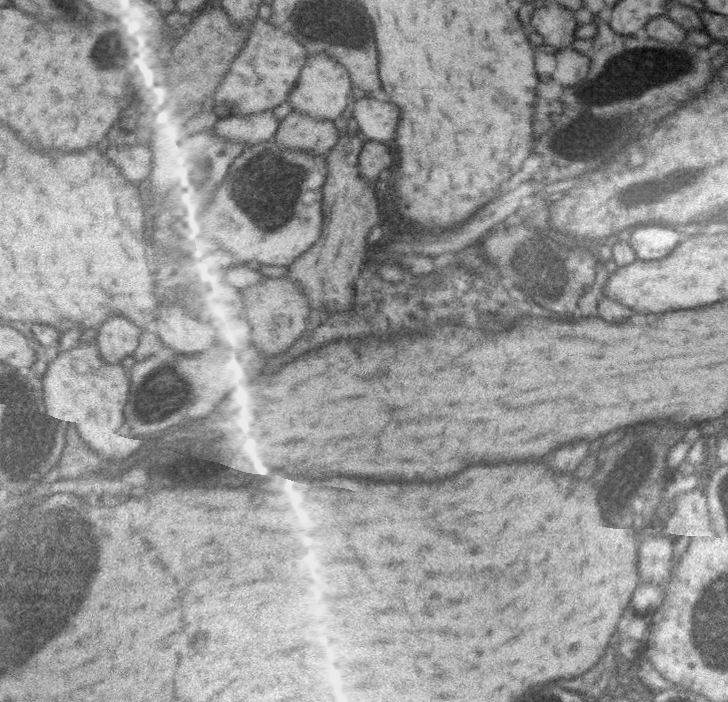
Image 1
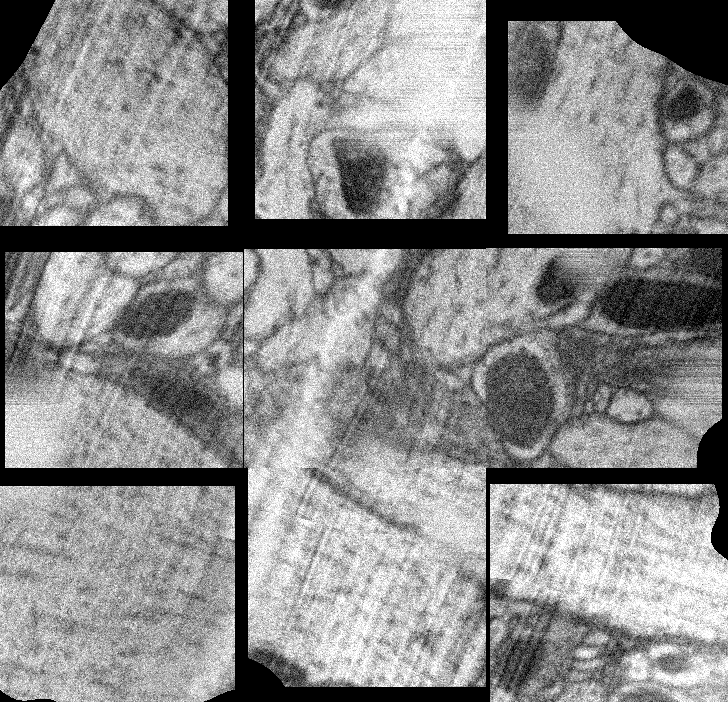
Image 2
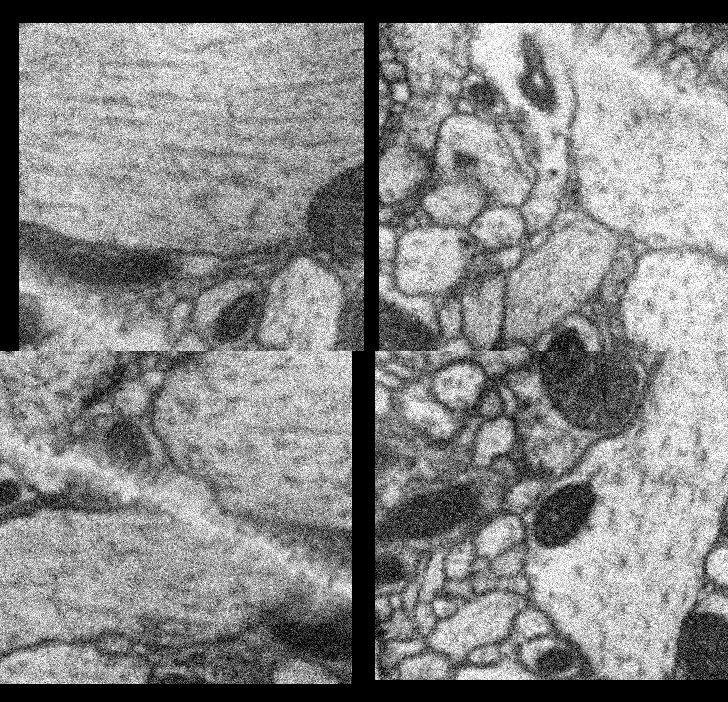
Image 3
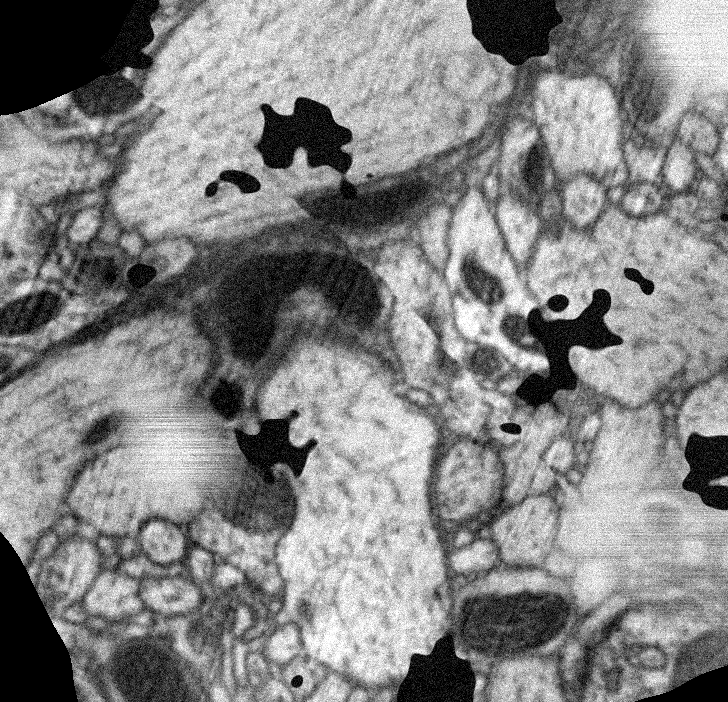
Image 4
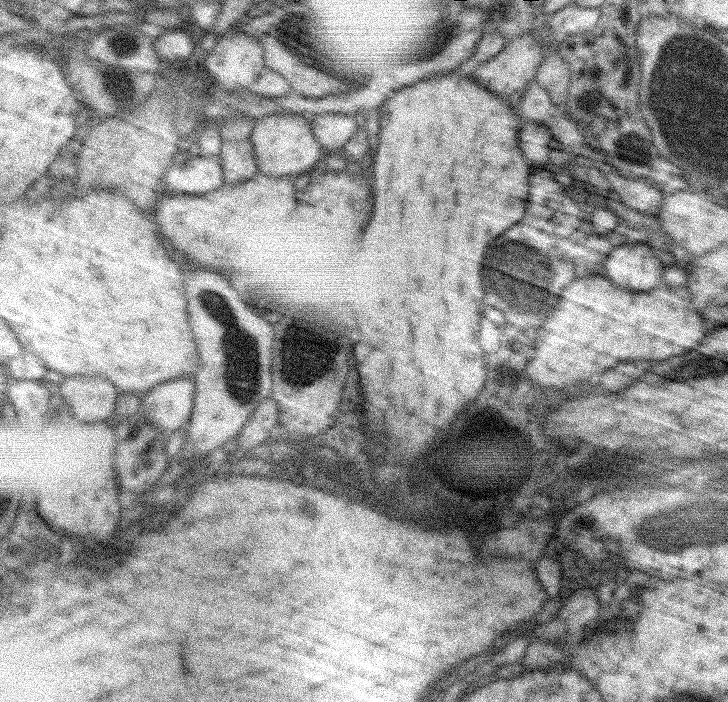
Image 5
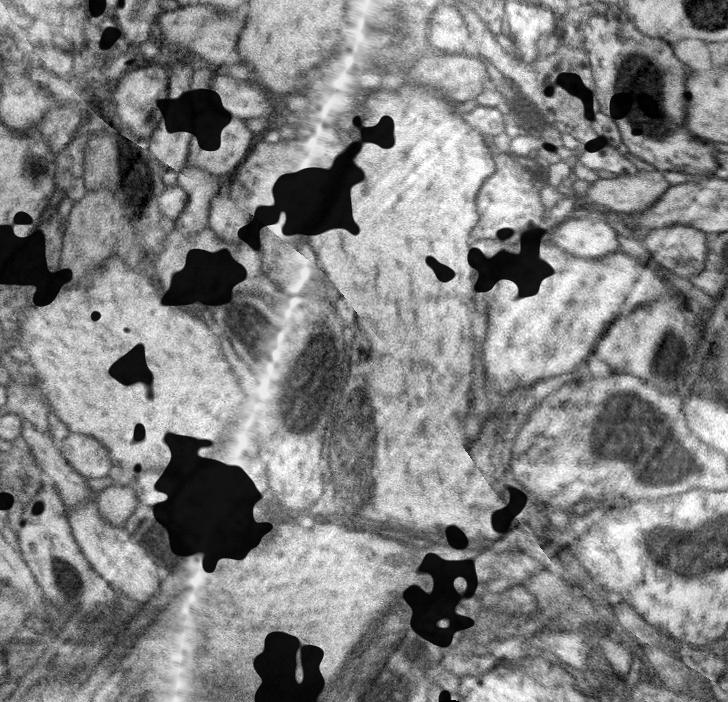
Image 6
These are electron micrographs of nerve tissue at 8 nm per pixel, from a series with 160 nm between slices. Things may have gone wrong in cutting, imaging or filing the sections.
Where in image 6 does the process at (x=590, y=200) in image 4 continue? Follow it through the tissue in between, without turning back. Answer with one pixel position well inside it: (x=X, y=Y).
(x=89, y=457)

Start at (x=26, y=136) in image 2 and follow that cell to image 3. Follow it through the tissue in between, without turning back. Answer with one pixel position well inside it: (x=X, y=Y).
(x=726, y=61)

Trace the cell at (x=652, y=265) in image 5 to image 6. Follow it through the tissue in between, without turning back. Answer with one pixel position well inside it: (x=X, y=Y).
(x=590, y=238)

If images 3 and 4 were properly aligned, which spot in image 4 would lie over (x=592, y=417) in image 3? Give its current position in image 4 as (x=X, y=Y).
(x=265, y=522)

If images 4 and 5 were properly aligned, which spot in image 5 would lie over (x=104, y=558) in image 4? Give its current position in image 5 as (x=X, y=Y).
(x=707, y=262)

